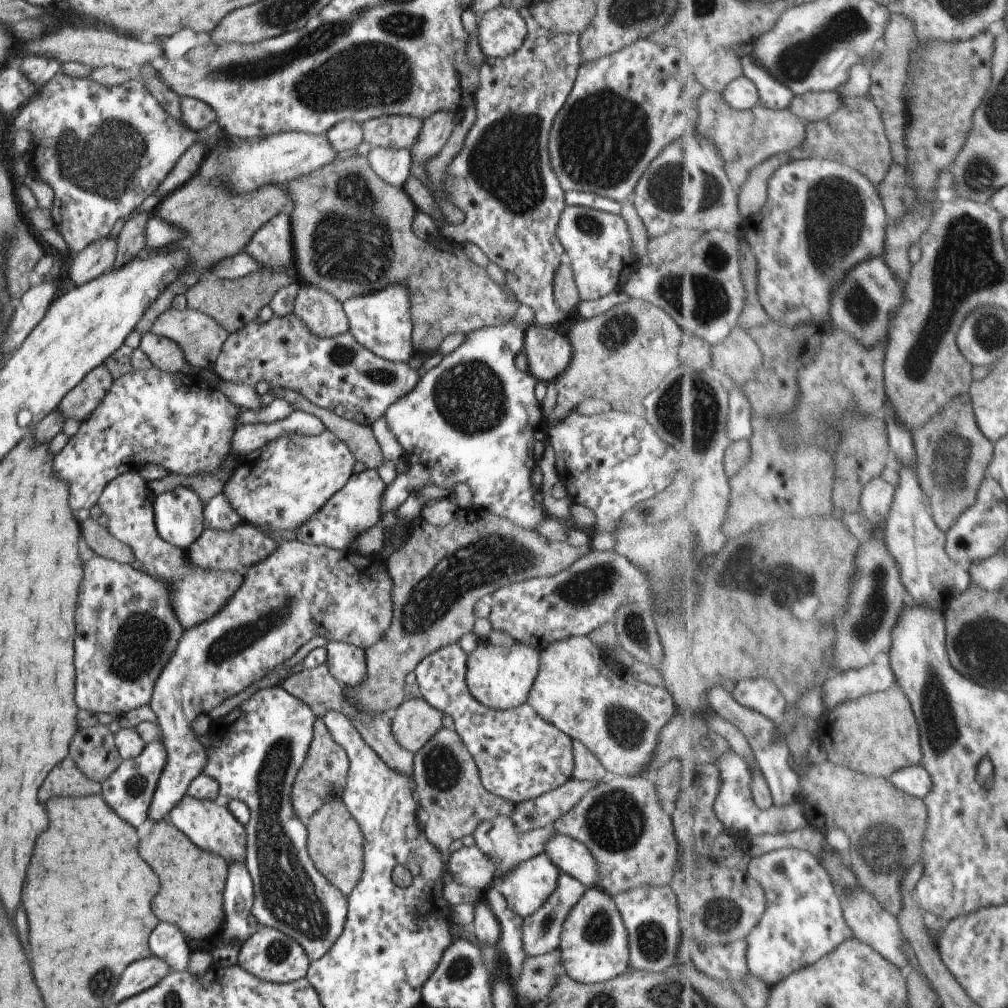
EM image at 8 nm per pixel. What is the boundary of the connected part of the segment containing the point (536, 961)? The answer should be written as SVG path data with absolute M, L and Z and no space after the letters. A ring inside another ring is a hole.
M558 948L537 957L524 957L516 989L529 1003L537 1005L556 985L558 972L562 972Z

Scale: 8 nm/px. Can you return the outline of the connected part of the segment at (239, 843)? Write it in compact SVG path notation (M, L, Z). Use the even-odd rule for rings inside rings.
M183 794L183 796L171 807L167 813L170 823L179 832L195 843L201 850L206 850L222 856L228 866L233 861L244 859L244 848L247 844L247 828L244 828L229 812L227 806L219 801L198 799Z

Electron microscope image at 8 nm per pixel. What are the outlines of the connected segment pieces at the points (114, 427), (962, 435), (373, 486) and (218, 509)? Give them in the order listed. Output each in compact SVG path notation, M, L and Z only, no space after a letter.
M155 367L143 370L132 370L112 380L111 386L101 399L101 402L91 411L91 414L88 414L88 417L84 421L80 422L77 431L68 438L65 446L54 454L53 472L57 474L57 478L63 478L63 480L69 482L69 506L71 506L71 510L75 508L75 512L77 512L79 508L89 509L93 504L97 503L103 487L108 482L111 482L117 475L133 470L137 470L138 472L145 463L155 463L165 468L169 473L192 474L199 478L202 475L213 475L219 470L219 466L225 462L225 458L229 456L231 437L234 430L239 426L236 416L241 411L242 410L240 410L236 404L233 404L227 397L224 397L224 394L217 386L209 384L207 381L203 380L201 376L197 376L197 374L180 372L168 373Z
M970 392L957 396L927 426L913 430L913 441L920 461L920 468L915 471L919 487L929 497L935 524L947 532L959 515L975 504L983 479L991 479L987 465L992 461L995 444L977 428Z
M376 469L353 473L341 489L294 530L295 540L310 545L328 546L333 550L348 548L358 534L368 531L379 522L380 502L385 487Z
M221 493L213 496L202 508L202 525L205 529L229 530L241 520L229 500Z

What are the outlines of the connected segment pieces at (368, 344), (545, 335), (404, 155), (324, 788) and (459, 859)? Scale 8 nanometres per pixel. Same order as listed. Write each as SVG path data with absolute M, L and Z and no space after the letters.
M399 282L386 284L379 290L355 295L342 302L345 316L348 320L349 334L367 350L388 361L407 362L413 353L412 340L412 310L407 288Z
M531 324L524 328L523 353L527 371L537 381L547 384L555 380L570 363L570 342L553 327Z
M373 147L364 149L363 154L382 181L396 187L403 186L412 160L408 149Z
M316 717L306 757L295 775L290 792L290 803L297 818L307 821L324 802L339 796L344 788L347 771L348 758L345 751L331 738L323 719Z
M477 845L463 846L447 857L449 884L465 885L481 892L493 884L494 862Z

